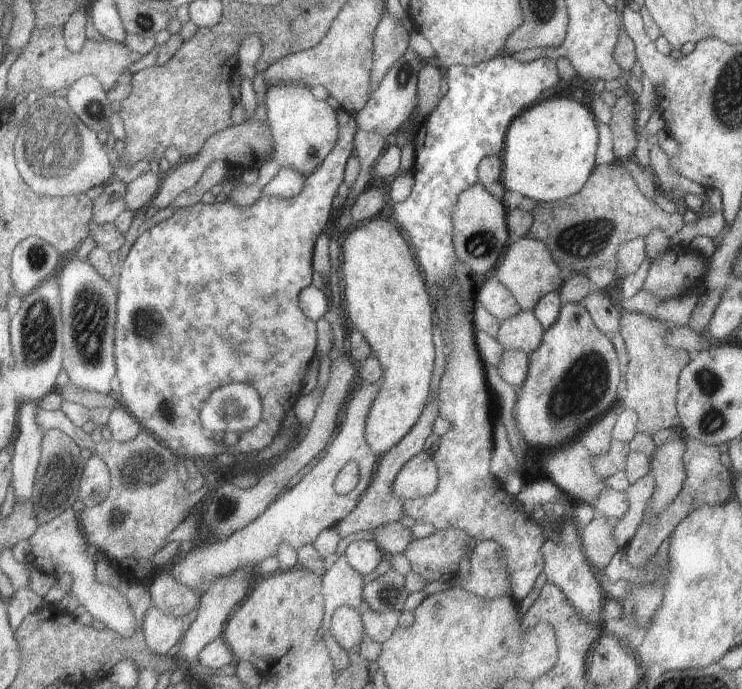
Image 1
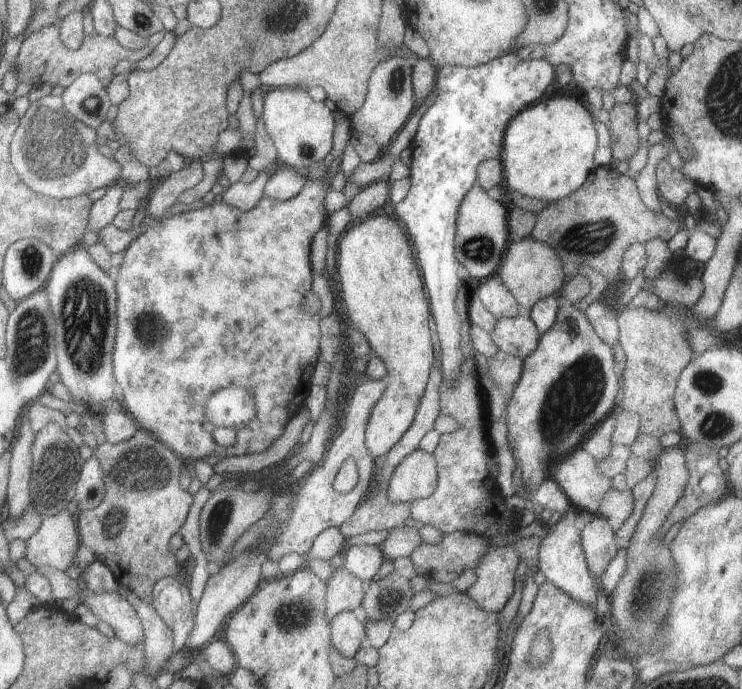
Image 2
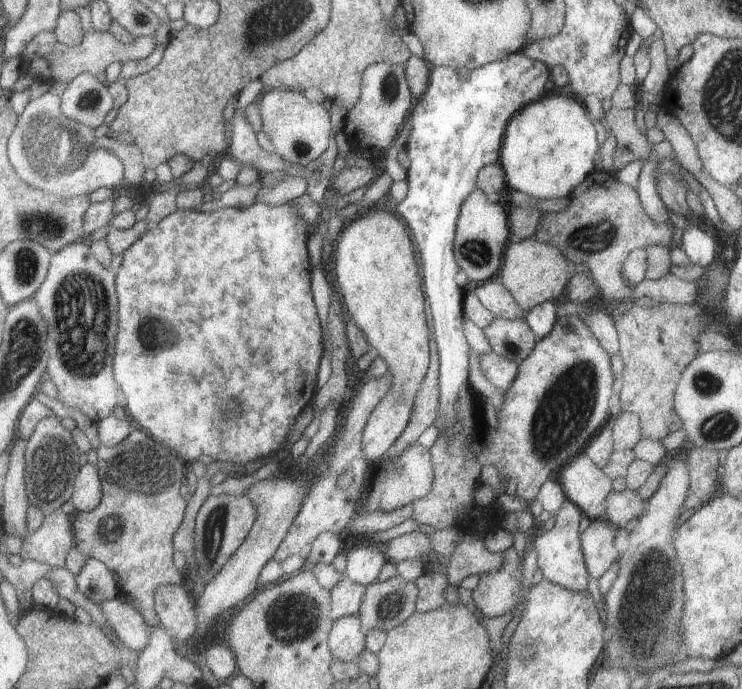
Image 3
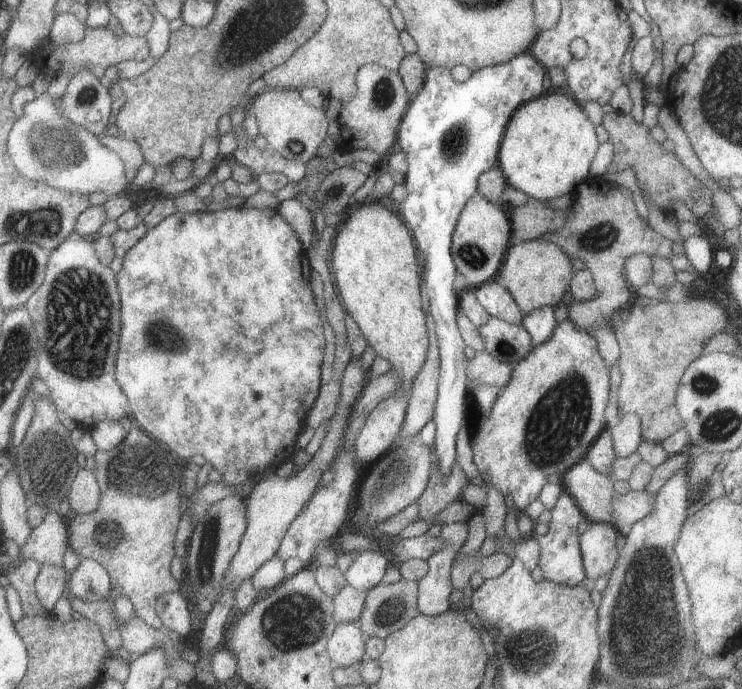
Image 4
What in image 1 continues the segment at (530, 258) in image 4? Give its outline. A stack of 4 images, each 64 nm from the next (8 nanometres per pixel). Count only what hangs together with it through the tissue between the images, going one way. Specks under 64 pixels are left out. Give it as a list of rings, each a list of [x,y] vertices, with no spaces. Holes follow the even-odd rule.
[[[513,238],[507,248],[505,254],[501,256],[501,262],[495,266],[495,270],[491,272],[491,276],[497,278],[499,284],[503,284],[503,288],[507,288],[507,292],[511,292],[513,300],[517,302],[517,306],[525,312],[533,312],[537,308],[537,302],[549,294],[549,292],[559,292],[563,286],[563,280],[559,276],[561,268],[553,262],[549,250],[539,242],[539,240],[531,240],[531,238]]]

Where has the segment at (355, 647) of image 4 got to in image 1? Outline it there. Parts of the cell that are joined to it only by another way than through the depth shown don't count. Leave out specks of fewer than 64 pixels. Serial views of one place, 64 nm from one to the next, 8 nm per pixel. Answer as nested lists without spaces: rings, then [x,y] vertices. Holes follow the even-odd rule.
[[[339,604],[335,610],[333,610],[333,616],[331,616],[331,630],[329,630],[335,638],[335,642],[339,646],[343,646],[347,652],[359,642],[363,640],[365,636],[365,628],[363,628],[363,622],[361,622],[361,612],[353,606],[345,606],[345,604]]]

